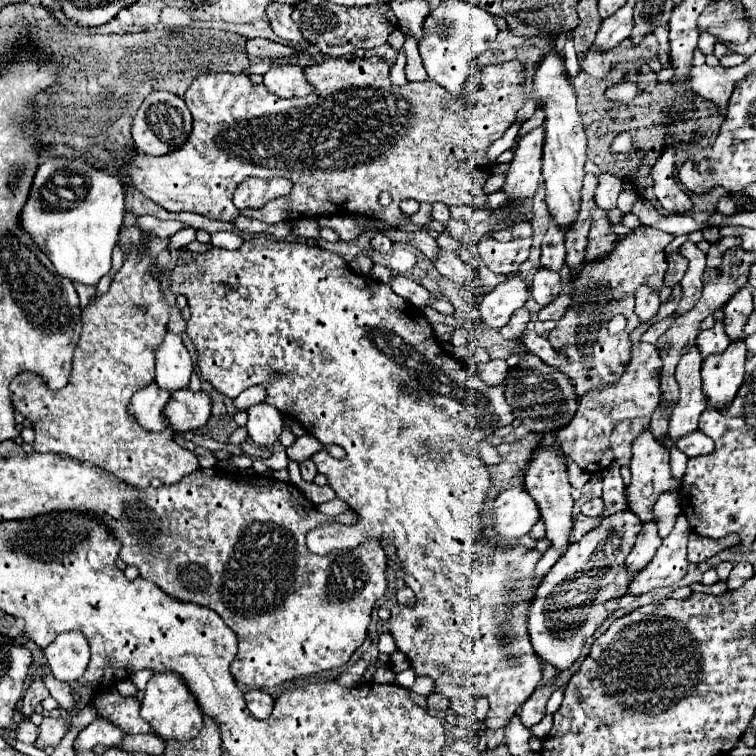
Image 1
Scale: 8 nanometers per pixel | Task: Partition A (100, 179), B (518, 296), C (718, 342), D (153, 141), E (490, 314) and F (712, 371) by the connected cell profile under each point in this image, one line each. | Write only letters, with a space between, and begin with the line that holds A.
A
B E
C
D
F

